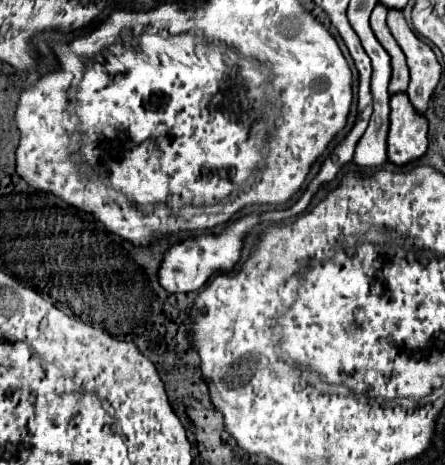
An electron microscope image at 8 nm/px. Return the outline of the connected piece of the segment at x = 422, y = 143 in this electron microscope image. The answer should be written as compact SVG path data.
M404 92L390 96L388 160L404 166L426 152L428 120L412 106Z

